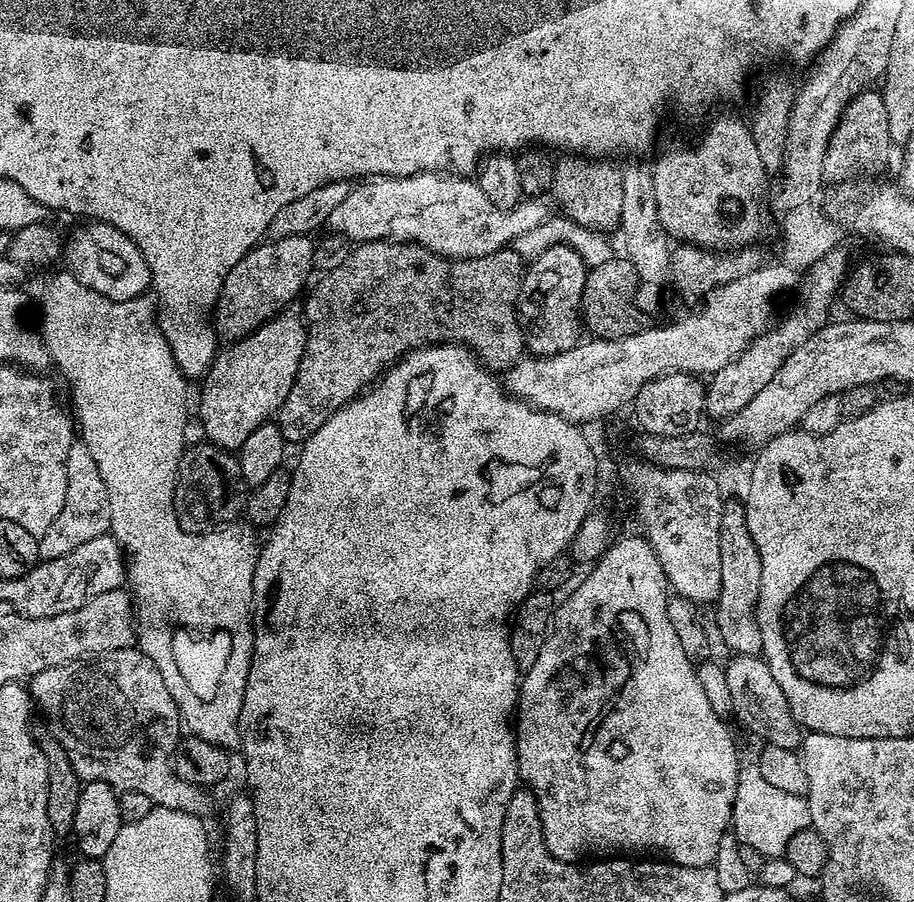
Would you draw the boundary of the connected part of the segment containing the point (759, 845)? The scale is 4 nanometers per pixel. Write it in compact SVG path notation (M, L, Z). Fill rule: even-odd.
M746 762L741 765L730 825L739 843L752 846L766 858L780 856L789 845L790 839L799 830L811 827L811 823L809 804L804 796L775 789L762 777L759 763Z

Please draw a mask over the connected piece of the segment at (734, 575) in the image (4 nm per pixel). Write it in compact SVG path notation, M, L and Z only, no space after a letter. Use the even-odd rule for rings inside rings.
M738 500L727 501L723 508L719 523L719 566L721 585L719 597L714 602L718 632L731 653L757 655L762 650L761 628L756 616L758 590L762 582L762 562L746 525L745 508Z

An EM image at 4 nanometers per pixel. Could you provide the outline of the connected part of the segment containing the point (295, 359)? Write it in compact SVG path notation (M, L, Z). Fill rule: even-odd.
M285 310L278 313L273 320L267 320L258 330L241 340L229 343L225 350L217 351L216 359L203 377L204 389L200 392L200 424L209 441L217 448L239 450L242 442L258 430L260 424L275 417L276 411L286 402L286 394L290 394L290 386L294 386L294 378L298 374L298 366L302 362L302 354L308 337L308 325L299 311Z

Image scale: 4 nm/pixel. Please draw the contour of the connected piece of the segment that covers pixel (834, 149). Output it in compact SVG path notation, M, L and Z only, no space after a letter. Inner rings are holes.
M876 90L859 92L844 108L840 122L830 142L824 163L824 171L836 180L844 180L855 172L880 172L888 164L894 145L890 138L890 126L886 118L886 102Z

